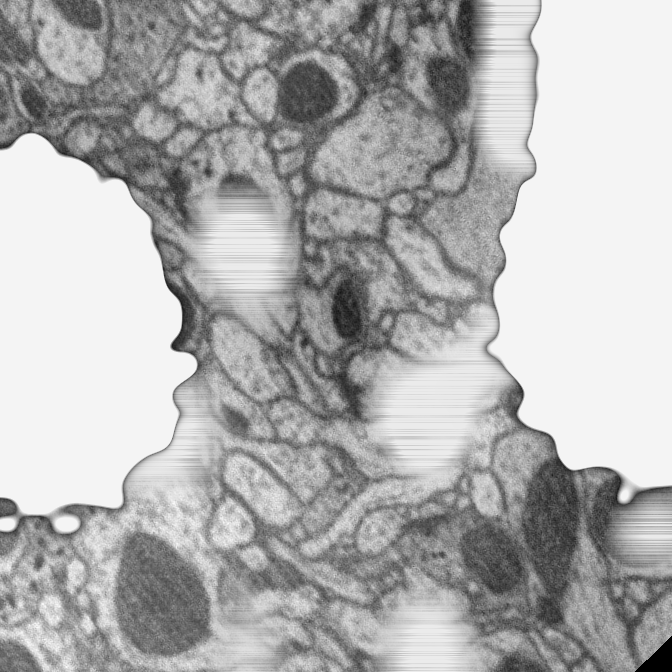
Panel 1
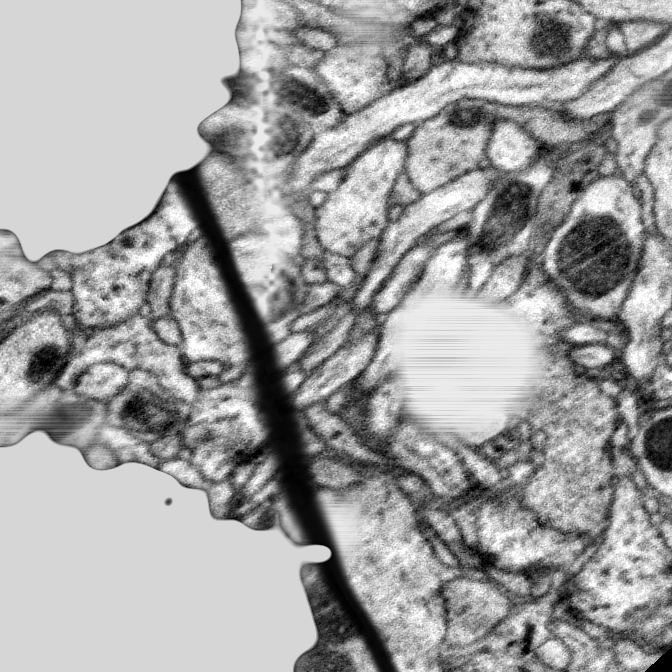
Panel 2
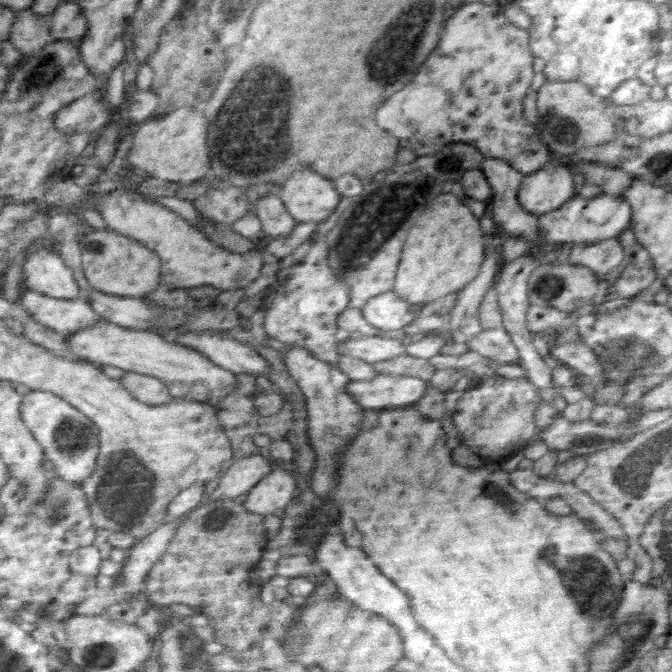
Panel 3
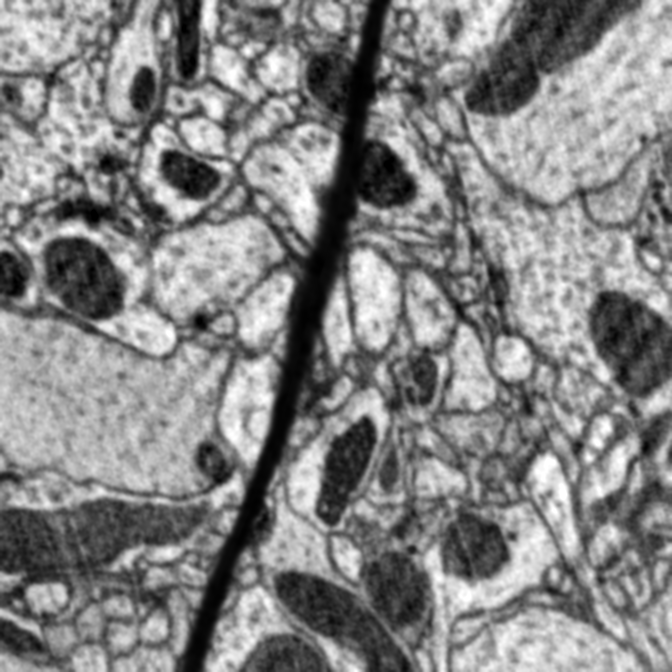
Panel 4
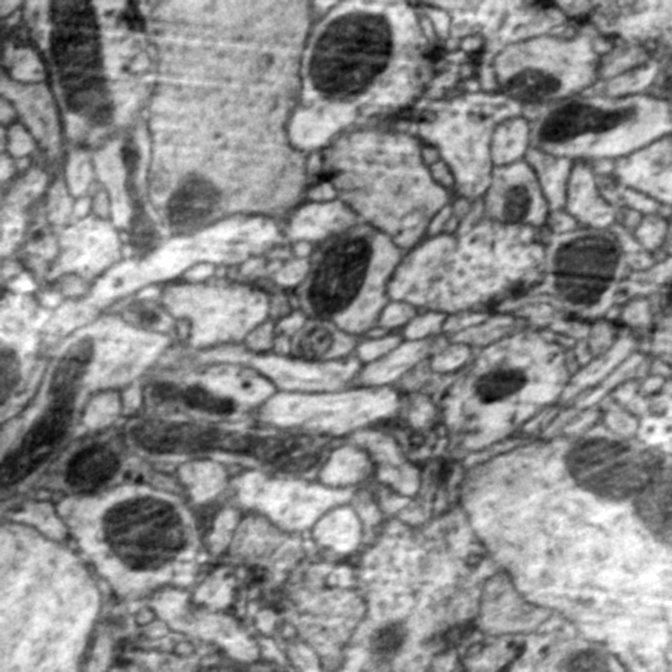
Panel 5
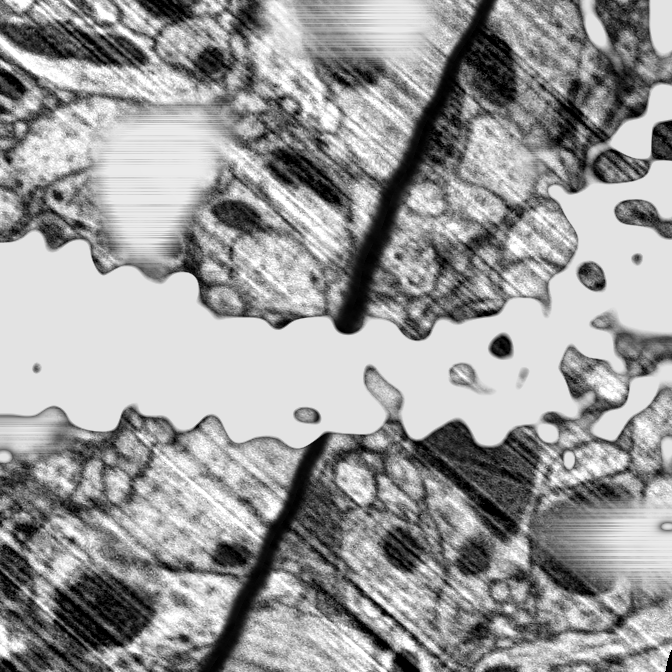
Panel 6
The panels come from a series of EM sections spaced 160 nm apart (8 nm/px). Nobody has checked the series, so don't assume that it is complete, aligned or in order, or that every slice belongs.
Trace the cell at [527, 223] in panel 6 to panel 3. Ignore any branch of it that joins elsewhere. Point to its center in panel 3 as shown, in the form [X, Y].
[188, 261]

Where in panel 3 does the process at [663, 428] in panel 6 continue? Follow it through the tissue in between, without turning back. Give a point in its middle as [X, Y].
[17, 449]

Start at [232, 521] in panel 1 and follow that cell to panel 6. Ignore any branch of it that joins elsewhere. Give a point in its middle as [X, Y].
[353, 478]

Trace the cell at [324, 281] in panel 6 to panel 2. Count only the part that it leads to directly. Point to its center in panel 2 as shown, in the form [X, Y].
[220, 323]

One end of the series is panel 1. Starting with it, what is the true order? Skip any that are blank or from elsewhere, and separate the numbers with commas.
1, 4, 5, 2, 3, 6

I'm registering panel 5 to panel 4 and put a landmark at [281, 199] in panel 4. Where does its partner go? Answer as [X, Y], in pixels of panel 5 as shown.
[464, 220]

